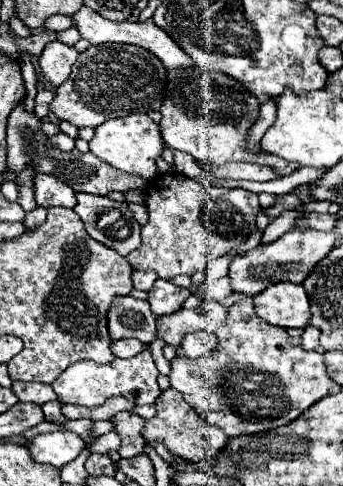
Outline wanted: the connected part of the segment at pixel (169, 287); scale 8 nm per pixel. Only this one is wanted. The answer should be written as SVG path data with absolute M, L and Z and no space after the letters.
M156 279L154 287L148 293L148 303L154 315L170 315L182 307L182 303L192 295L188 289L178 287L172 281Z

